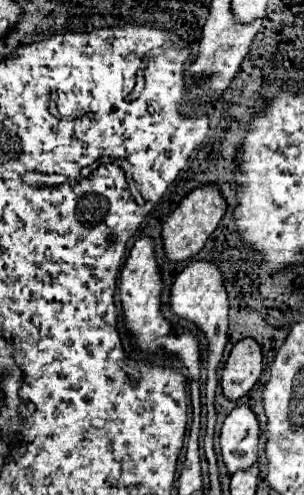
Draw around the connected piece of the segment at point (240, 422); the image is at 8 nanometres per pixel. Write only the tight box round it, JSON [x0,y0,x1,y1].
[220,405,260,475]

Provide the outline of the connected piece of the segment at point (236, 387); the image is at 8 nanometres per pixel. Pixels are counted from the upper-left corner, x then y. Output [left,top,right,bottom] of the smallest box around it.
[222,337,262,401]

